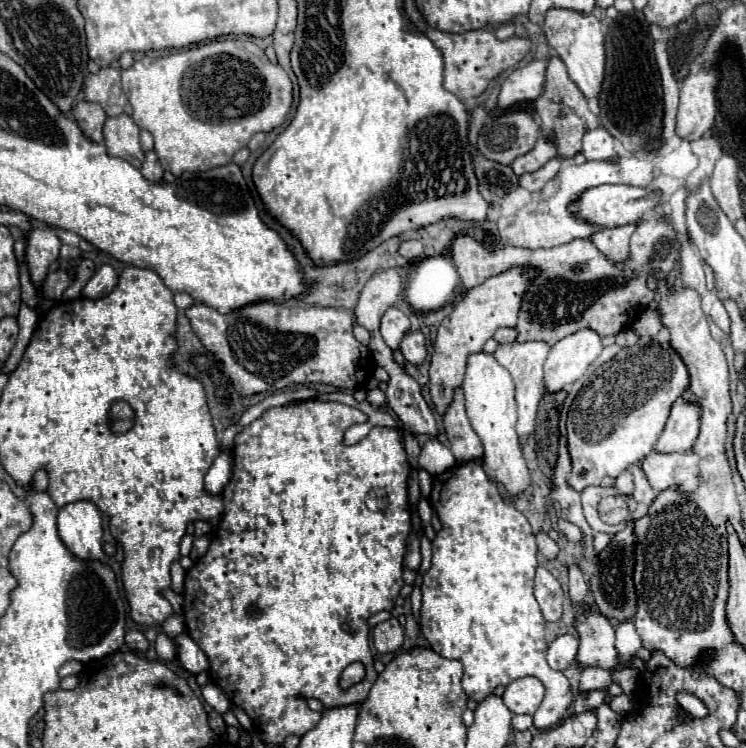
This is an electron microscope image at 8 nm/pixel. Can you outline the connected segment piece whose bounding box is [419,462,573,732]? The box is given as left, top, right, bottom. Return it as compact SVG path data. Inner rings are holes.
M479 462L453 466L443 474L433 476L433 488L429 502L441 520L441 530L433 540L433 562L423 574L423 606L421 606L421 630L429 646L445 658L455 658L463 664L461 686L469 700L485 700L497 686L513 682L513 678L535 676L545 684L545 710L533 716L537 730L549 730L565 720L573 702L573 690L567 676L549 668L545 654L545 618L533 596L533 578L537 568L537 544L535 534L527 518L507 504L497 488L489 482Z

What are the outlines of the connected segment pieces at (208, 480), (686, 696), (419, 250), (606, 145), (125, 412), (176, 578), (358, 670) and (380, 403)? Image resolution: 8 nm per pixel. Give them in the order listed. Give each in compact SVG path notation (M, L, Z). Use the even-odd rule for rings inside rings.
M221 452L221 454L215 458L213 466L209 468L209 472L207 472L207 476L205 476L205 488L207 488L211 494L221 494L223 488L225 488L225 484L227 484L229 478L231 478L231 468L233 468L233 458L231 458L231 454Z
M679 692L677 694L677 702L681 708L685 708L687 712L691 712L697 718L707 718L707 706L693 694L689 692Z
M405 240L399 246L399 254L407 260L417 260L423 254L423 244L419 240Z
M597 126L595 130L587 130L583 136L583 154L587 160L611 160L617 156L613 150L613 136Z
M117 400L117 402L111 404L111 410L109 410L109 428L111 428L111 432L115 432L115 434L127 432L133 426L133 418L135 418L133 408L127 402Z
M179 562L171 564L171 590L181 594L183 592L183 580L185 580L185 570L181 568Z
M355 662L355 664L351 664L351 666L347 666L347 668L343 670L343 674L341 674L341 686L343 686L343 688L349 688L351 684L363 680L363 676L365 676L363 666L361 666L359 662Z
M379 388L369 390L369 394L367 394L367 402L373 404L373 406L377 406L377 408L387 408L387 396L385 396L385 392L381 392Z

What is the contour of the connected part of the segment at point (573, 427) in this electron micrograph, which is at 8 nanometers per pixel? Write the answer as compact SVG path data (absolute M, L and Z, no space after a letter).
M641 340L599 366L569 408L567 448L573 470L567 484L583 492L587 486L599 486L605 476L617 478L627 466L639 464L653 450L665 428L671 404L687 386L687 368L669 344L659 346L651 340Z

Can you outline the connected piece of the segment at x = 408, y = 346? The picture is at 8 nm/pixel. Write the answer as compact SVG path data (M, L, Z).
M409 332L401 342L401 352L409 364L423 364L427 358L427 342L421 332Z

